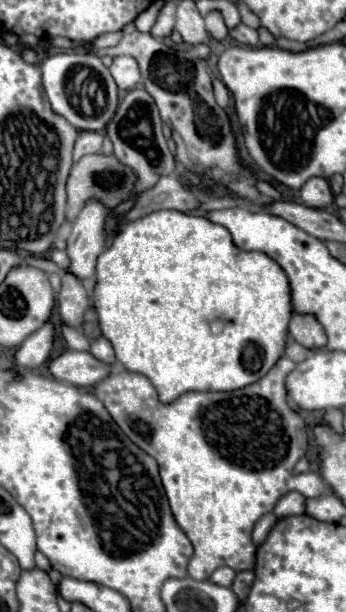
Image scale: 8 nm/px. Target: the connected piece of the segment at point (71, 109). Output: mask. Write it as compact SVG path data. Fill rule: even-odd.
M71 50L53 54L41 62L41 72L43 72L43 88L51 102L53 112L69 120L69 124L73 124L77 130L99 132L113 118L113 112L117 110L119 104L117 84L109 68L93 52Z

